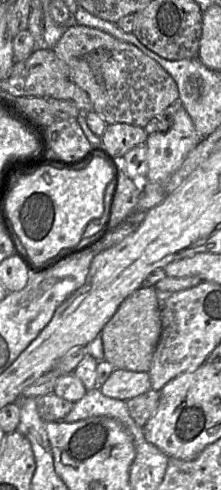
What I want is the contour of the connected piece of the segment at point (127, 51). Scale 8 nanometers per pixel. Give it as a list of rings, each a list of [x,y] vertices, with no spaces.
[[[74,25],[65,31],[53,51],[67,66],[69,80],[88,94],[93,111],[101,116],[107,125],[129,124],[144,128],[153,117],[161,114],[173,103],[179,102],[176,82],[156,61],[132,44],[101,30]]]

